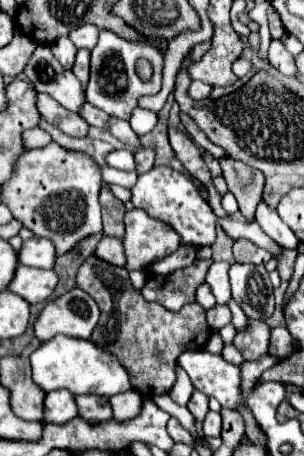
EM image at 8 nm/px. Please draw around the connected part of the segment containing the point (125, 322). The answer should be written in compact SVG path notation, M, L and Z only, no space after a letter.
M97 255L87 257L79 267L77 287L89 293L101 309L101 319L93 329L91 339L97 347L113 353L121 365L125 365L133 387L141 395L155 397L169 393L175 383L175 357L185 349L203 347L209 339L205 311L197 303L189 303L177 313L159 303L149 303L131 287L129 275L123 267L109 265L97 259Z

